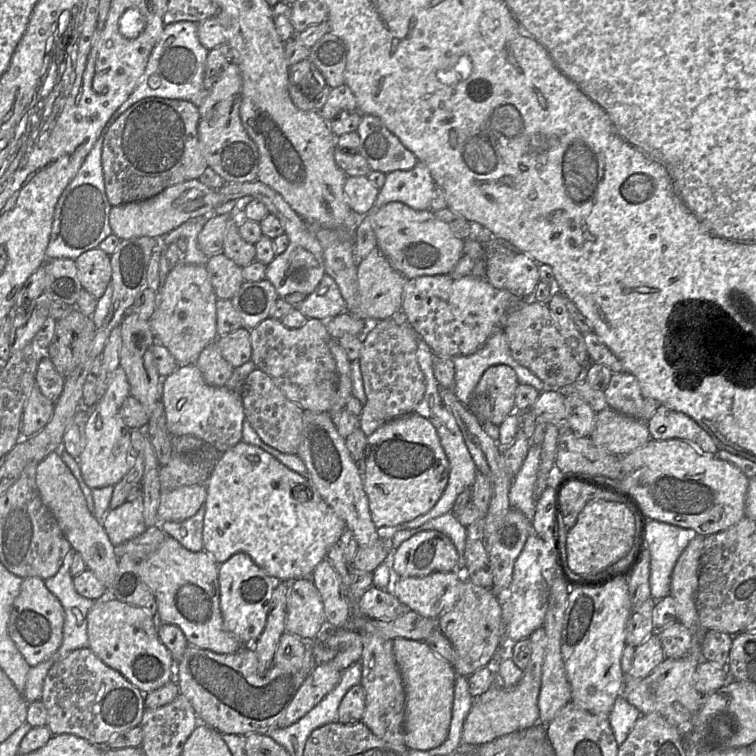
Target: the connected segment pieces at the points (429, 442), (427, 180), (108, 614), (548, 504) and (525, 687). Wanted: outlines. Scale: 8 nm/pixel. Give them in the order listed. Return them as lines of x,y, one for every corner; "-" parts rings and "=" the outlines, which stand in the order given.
415,412
383,424
368,436
358,466
377,529
396,528
429,512
442,496
450,475
435,427
=
418,161
411,170
396,170
386,174
374,208
390,202
401,202
417,211
428,210
435,188
428,167
=
110,596
95,601
87,614
89,649
142,693
155,690
172,680
174,662
158,637
158,623
155,618
140,607
123,603
=
556,485
548,486
536,501
536,512
532,520
532,532
540,537
557,556
556,549
=
544,627
537,628
528,640
531,657
520,681
512,687
505,687
500,682
493,683
485,693
475,698
463,725
461,744
484,744
505,734
527,729
539,722
538,696
547,643

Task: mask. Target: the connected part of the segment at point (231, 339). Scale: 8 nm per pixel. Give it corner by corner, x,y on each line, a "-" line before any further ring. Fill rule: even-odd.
241,327
216,340
221,355
234,368
251,360
250,330

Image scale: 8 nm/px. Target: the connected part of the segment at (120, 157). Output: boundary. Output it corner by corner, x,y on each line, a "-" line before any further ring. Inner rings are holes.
148,97
124,113
109,128
102,148
105,192
111,206
147,200
164,189
198,179
208,167
198,136
200,114
191,101

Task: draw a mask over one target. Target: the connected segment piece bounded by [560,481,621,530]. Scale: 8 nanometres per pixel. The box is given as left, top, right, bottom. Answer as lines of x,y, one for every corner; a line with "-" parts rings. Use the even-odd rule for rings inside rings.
571,481
565,485
560,493
562,523
567,530
572,528
580,512
596,501
621,501
617,496
583,484

